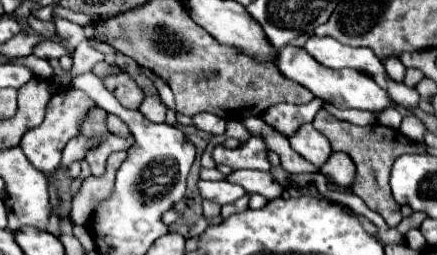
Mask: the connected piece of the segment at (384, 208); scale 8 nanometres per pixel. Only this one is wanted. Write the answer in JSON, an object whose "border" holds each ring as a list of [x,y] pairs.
{"border":[[[320,109],[312,121],[312,125],[330,141],[332,151],[344,151],[346,155],[352,157],[354,165],[356,165],[356,179],[350,185],[350,191],[354,195],[358,195],[372,211],[380,213],[384,217],[384,221],[388,223],[388,227],[396,227],[402,219],[400,213],[400,205],[394,201],[392,191],[390,191],[390,167],[392,163],[406,153],[420,153],[420,145],[410,141],[408,137],[402,137],[400,131],[394,131],[390,127],[384,125],[366,125],[366,127],[358,127],[346,121],[340,121],[336,117],[332,117],[326,109]]]}

